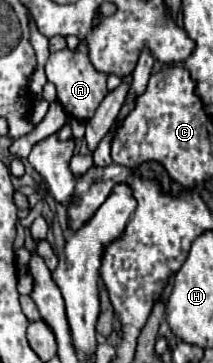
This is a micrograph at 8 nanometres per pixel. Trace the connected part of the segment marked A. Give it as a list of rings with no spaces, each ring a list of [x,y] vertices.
[[[78,45],[76,51],[70,49],[62,49],[50,55],[48,63],[46,63],[46,77],[48,81],[52,81],[56,85],[58,91],[58,101],[64,107],[66,115],[72,119],[80,119],[80,121],[88,121],[94,111],[98,109],[98,105],[102,103],[102,99],[106,97],[108,89],[106,89],[106,73],[98,73],[92,65],[90,59],[86,57],[86,45]]]

